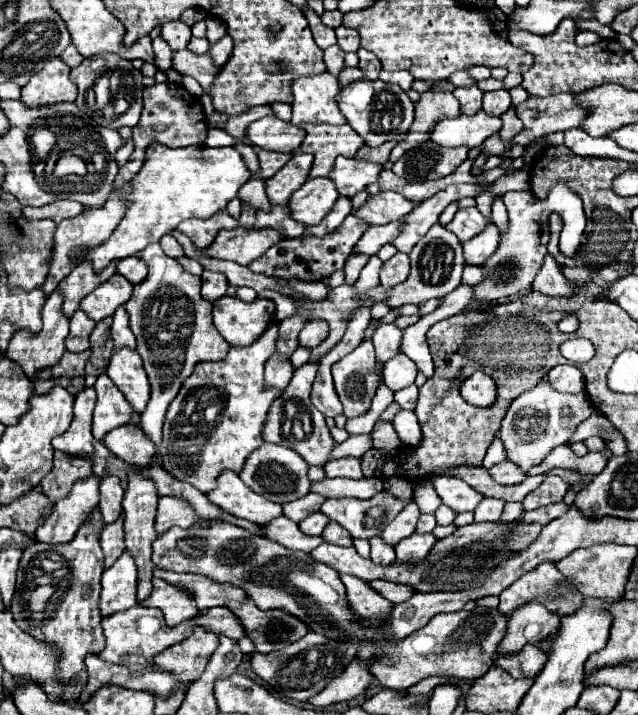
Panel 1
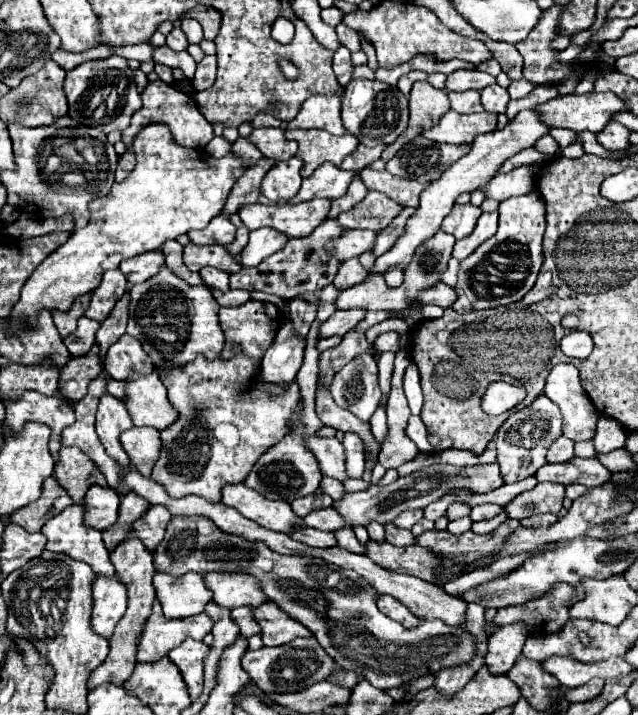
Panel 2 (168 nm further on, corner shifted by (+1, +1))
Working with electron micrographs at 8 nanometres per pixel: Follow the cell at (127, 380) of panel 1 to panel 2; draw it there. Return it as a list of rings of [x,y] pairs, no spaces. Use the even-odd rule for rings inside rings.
[[[132,372],[132,378],[126,382],[126,410],[134,426],[152,426],[164,430],[178,420],[176,408],[166,396],[166,388],[160,382],[158,374],[138,376]]]

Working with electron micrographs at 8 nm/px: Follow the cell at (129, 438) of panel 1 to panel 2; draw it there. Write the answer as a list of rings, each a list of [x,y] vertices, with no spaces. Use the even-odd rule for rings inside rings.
[[[130,428],[120,436],[120,442],[130,456],[130,462],[142,476],[150,476],[152,468],[160,456],[162,440],[160,432],[154,428]]]

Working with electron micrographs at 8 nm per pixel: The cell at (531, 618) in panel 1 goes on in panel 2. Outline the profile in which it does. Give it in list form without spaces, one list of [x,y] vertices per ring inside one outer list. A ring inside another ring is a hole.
[[[524,624],[502,626],[488,638],[486,666],[494,676],[508,674],[518,656],[522,654],[524,640],[528,638]]]

